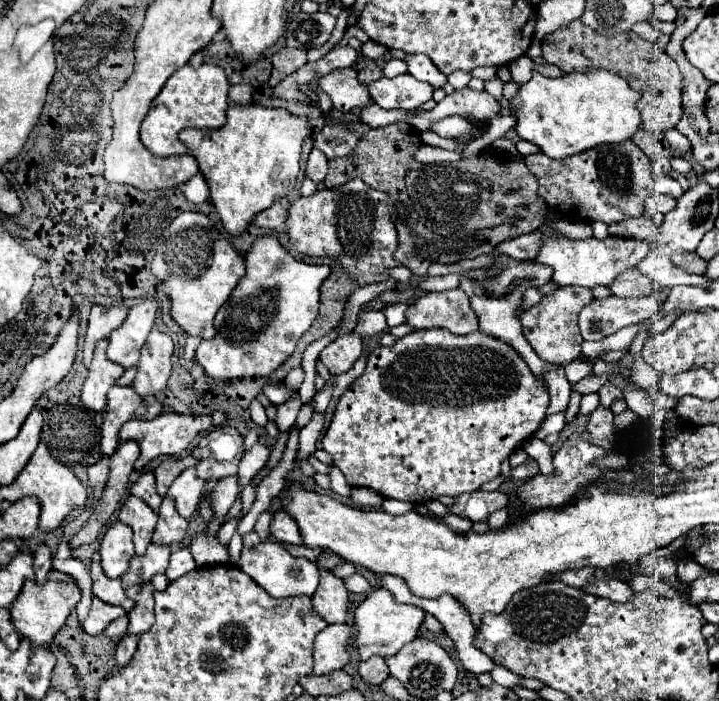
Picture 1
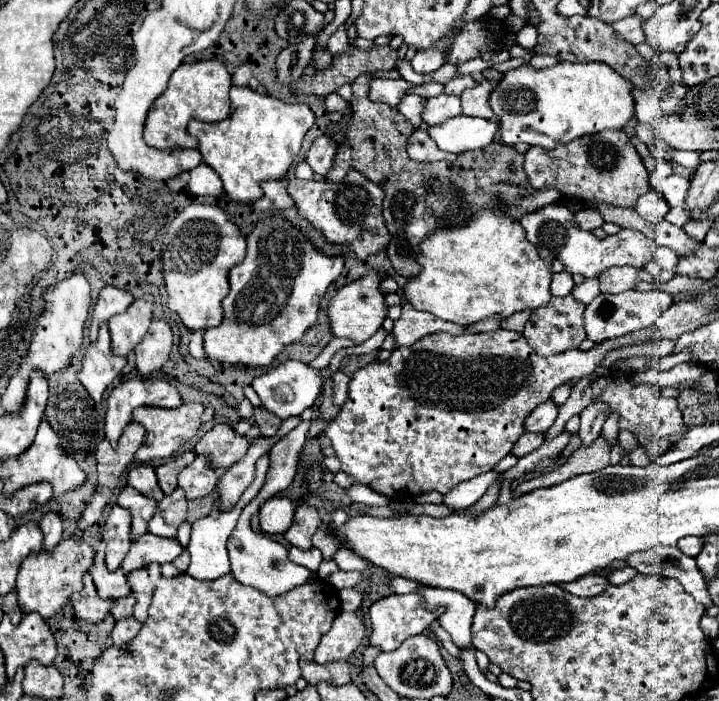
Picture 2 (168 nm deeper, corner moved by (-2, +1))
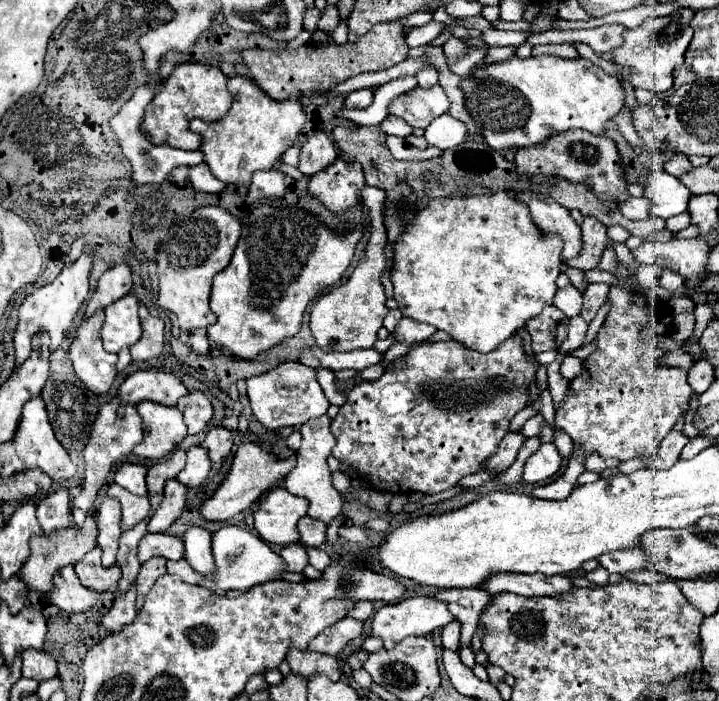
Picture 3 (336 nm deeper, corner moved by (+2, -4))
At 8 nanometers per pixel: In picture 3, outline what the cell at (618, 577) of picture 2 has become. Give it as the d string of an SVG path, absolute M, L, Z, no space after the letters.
M600 566L598 570L586 574L586 578L588 578L592 584L596 584L596 586L606 586L606 584L608 584L608 576L610 576L610 572L608 572L606 568L602 568L602 566Z

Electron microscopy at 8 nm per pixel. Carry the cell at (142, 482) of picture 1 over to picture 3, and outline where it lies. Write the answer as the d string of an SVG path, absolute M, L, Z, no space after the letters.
M124 464L118 468L114 474L114 482L120 484L122 488L130 490L132 494L138 496L148 496L148 486L146 486L146 466L142 464Z

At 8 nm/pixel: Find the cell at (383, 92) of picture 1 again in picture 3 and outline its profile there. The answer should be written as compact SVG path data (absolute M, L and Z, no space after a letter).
M362 88L362 90L354 90L346 96L344 106L346 108L368 108L372 104L374 98L374 88Z

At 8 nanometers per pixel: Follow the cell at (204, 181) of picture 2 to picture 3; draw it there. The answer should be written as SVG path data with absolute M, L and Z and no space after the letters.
M206 162L190 168L190 182L192 182L192 186L194 186L196 192L212 192L212 194L216 194L216 192L224 190L224 184L220 184L212 176L212 172L210 172L210 168L208 168Z

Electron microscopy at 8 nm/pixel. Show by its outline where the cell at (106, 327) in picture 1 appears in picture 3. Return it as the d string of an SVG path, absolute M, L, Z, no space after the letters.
M126 264L108 268L100 280L98 280L98 288L92 294L86 314L84 316L92 316L96 310L104 310L106 306L110 306L112 302L124 298L132 288L132 272Z

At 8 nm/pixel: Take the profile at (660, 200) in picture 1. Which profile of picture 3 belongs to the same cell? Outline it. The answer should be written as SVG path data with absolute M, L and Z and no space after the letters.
M646 196L630 198L628 202L620 204L620 210L630 220L648 220L650 218L650 200Z

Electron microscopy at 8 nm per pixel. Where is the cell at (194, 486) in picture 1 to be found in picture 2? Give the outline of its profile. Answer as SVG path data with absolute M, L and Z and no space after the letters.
M196 455L194 463L184 467L178 475L178 487L184 489L188 501L208 495L214 489L216 481L218 477L208 463L208 455Z

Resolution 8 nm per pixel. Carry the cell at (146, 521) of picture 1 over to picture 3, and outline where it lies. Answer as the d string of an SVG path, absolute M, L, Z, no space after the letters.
M110 484L106 494L110 498L116 498L120 504L122 504L122 530L130 530L134 528L138 522L142 522L148 512L150 512L150 502L148 498L142 498L142 496L136 496L128 490L124 490L122 486L118 484Z

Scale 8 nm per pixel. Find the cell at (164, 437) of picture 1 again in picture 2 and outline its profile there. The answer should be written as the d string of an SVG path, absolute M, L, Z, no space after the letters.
M182 403L176 409L162 409L162 407L140 407L134 411L134 421L142 423L146 427L146 437L142 447L136 451L136 461L146 463L154 459L168 459L172 457L186 441L190 441L196 431L200 429L200 415L204 407L200 403Z

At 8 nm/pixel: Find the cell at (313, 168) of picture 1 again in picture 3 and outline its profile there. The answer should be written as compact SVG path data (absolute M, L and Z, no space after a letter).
M316 132L310 136L300 150L300 172L306 176L314 176L322 170L326 170L334 160L338 158L336 146L332 138L324 132Z

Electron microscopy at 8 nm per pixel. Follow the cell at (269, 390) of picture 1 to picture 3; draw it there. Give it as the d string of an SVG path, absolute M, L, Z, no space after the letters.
M282 362L266 374L248 378L246 386L254 416L270 430L278 430L284 426L302 426L304 422L308 422L308 418L326 414L330 406L316 380L316 368L310 368L300 362Z

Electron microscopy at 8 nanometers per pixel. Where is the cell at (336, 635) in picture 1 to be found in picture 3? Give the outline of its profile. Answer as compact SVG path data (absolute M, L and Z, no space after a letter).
M346 616L340 622L324 628L320 632L320 636L316 636L312 640L308 650L310 652L318 652L318 654L328 654L328 656L338 656L342 652L342 648L350 640L358 638L360 634L362 634L362 622Z

